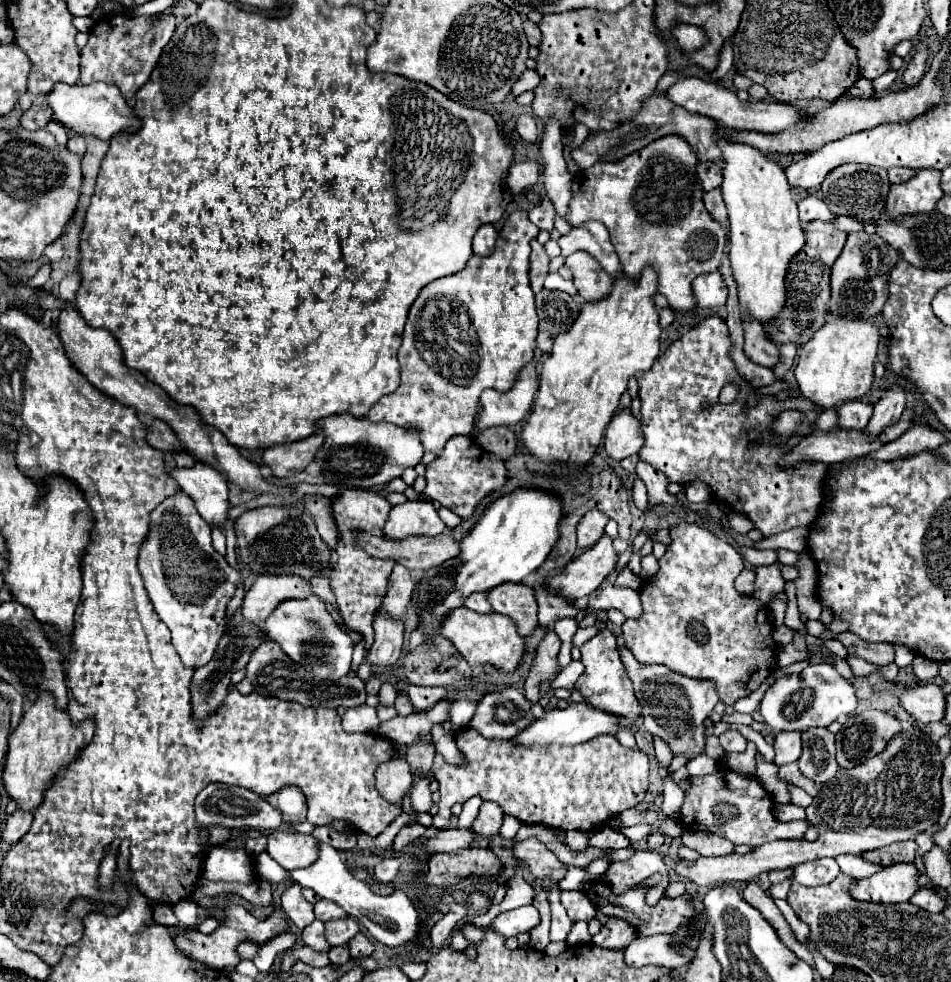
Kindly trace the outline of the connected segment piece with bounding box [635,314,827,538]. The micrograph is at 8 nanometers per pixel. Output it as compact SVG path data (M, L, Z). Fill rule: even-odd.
M711 314L703 318L697 326L693 326L687 334L683 334L677 342L673 342L663 356L659 356L649 372L637 372L635 378L639 382L639 398L641 400L641 414L643 414L643 434L645 434L645 446L639 452L639 458L655 466L657 470L663 470L667 474L669 482L677 484L689 484L693 480L701 480L711 486L713 500L717 504L725 504L723 508L729 512L737 512L747 516L757 530L765 538L791 530L791 528L807 528L813 524L813 518L817 518L821 500L823 500L823 488L821 480L827 472L827 466L823 462L809 462L803 466L791 466L791 470L779 470L779 458L783 458L785 448L791 448L791 444L799 442L797 438L791 438L791 442L783 448L771 446L771 434L769 424L773 416L777 416L781 410L797 408L803 410L805 416L809 416L807 432L811 432L811 424L817 420L817 416L823 410L809 408L809 402L805 398L791 398L791 400L777 400L773 394L765 394L757 400L755 406L747 406L747 398L757 392L735 368L735 362L731 360L729 352L733 348L729 328L725 320L717 314ZM727 382L735 382L741 388L741 394L735 404L723 406L719 404L719 392Z

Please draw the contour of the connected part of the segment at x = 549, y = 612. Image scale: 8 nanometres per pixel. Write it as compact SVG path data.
M545 584L537 586L535 594L537 594L537 602L539 602L539 626L549 626L555 620L565 618L565 616L575 618L575 614L581 608L581 606L575 606L575 604L567 602L565 598L561 598L557 594L547 592Z

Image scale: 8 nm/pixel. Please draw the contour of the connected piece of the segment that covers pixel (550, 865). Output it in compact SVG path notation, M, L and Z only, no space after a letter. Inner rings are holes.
M525 838L513 842L513 856L523 862L535 878L551 876L561 880L565 876L565 866L557 860L557 856L537 838Z

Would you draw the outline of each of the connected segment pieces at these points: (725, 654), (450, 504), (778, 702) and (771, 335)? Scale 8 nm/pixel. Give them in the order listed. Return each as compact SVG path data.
M687 522L671 526L669 536L671 544L659 558L659 572L647 578L639 590L643 614L637 620L625 620L621 626L625 646L643 664L663 664L689 678L715 680L719 698L725 704L733 704L757 690L769 676L769 670L775 668L777 646L771 638L773 626L767 618L765 604L755 602L751 596L741 596L735 590L733 582L745 566L743 558L731 544L717 538L707 528Z
M455 436L447 442L443 454L427 466L425 494L431 500L441 502L441 506L453 510L461 518L467 518L467 516L473 514L475 506L481 502L481 498L485 494L489 494L493 490L499 490L505 484L505 476L507 476L507 472L505 472L505 466L503 466L501 458L497 458L493 454L487 454L469 436Z
M809 664L803 672L777 680L761 700L761 716L775 730L807 730L811 726L829 726L839 716L855 712L859 700L855 688L829 664Z
M809 222L803 232L805 246L803 250L799 250L799 254L791 260L791 266L787 268L787 306L783 306L779 318L773 318L771 322L763 324L765 336L779 344L793 342L797 346L803 346L831 316L827 314L827 302L831 298L829 276L833 262L845 246L847 234L839 232L829 222Z

